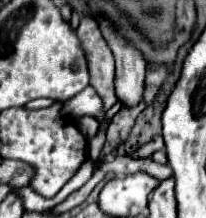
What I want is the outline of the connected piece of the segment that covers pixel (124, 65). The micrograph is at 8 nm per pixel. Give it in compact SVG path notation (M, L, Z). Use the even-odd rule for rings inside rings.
M99 21L105 39L115 57L117 75L115 75L115 93L123 107L135 107L143 99L145 91L145 61L141 53L129 47L123 39L115 37L107 21Z

